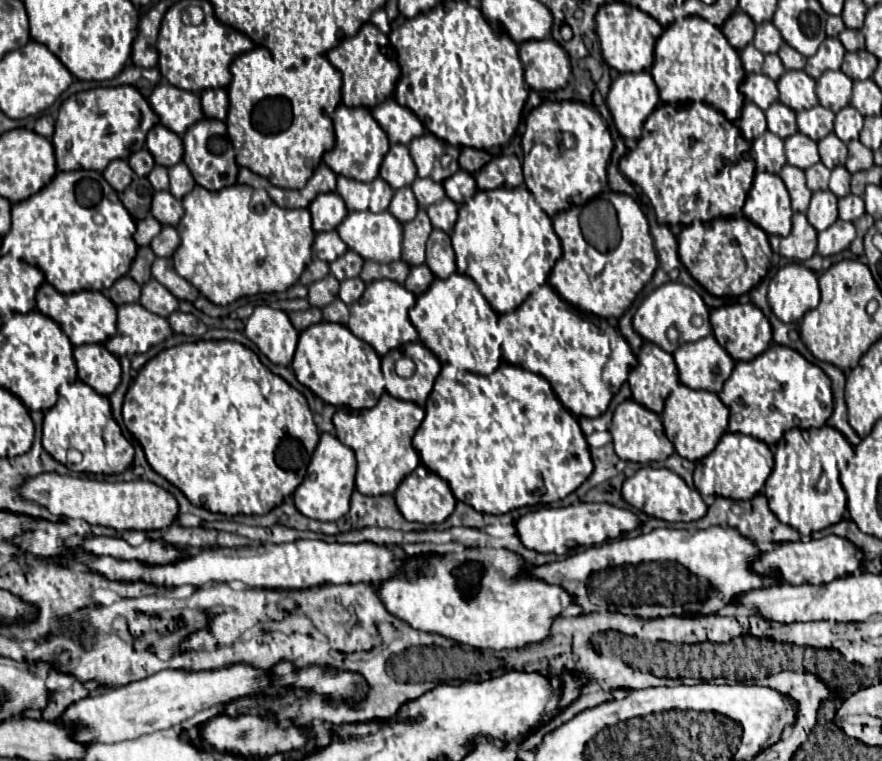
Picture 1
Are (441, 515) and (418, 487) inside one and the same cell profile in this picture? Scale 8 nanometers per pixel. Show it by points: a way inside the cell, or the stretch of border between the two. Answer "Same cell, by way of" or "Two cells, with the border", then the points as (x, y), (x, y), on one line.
Same cell, by way of (428, 506)

